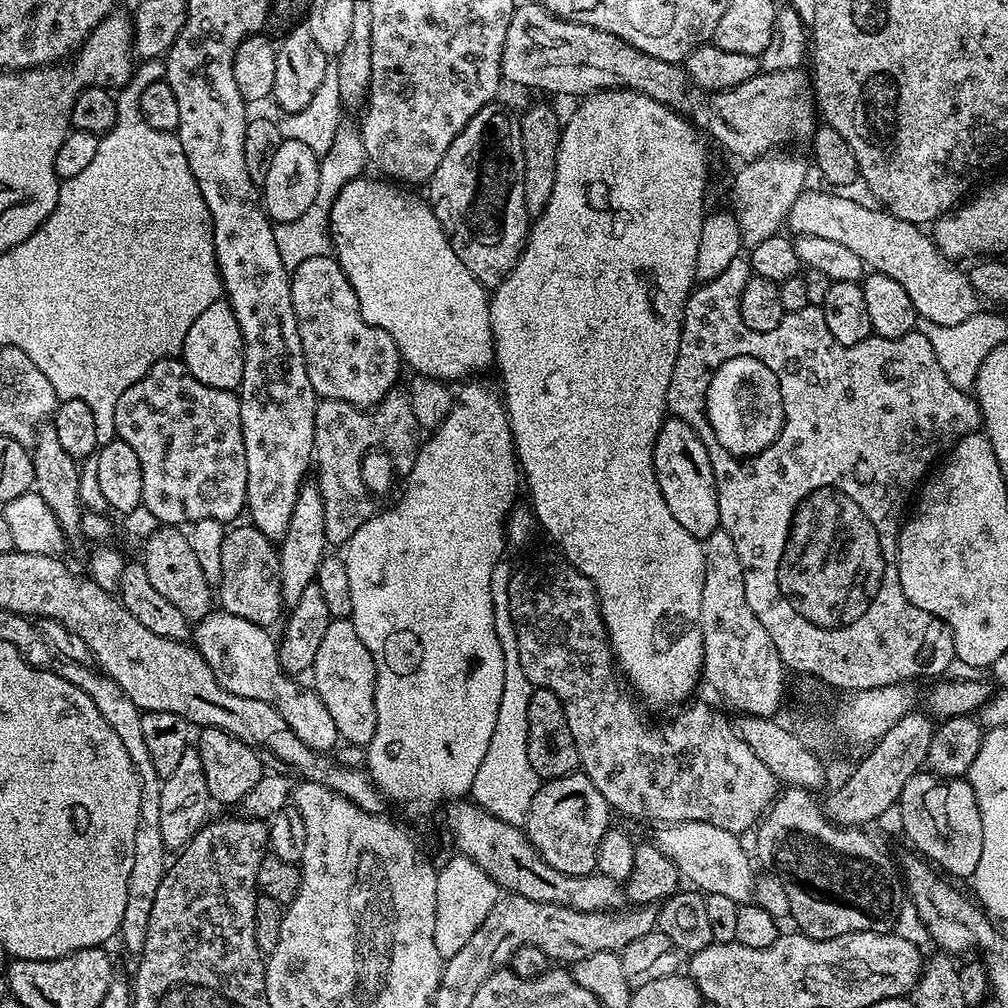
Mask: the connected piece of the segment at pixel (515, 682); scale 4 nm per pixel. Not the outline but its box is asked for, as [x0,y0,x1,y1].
[470,562,542,826]

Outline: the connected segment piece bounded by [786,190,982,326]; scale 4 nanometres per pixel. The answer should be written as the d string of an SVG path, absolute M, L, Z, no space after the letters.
M805 190L800 193L794 206L790 206L786 221L789 233L796 236L814 234L818 238L830 238L834 242L842 242L842 246L850 246L850 250L854 250L854 254L858 254L858 258L862 258L864 265L872 272L880 272L886 278L894 278L894 282L905 288L906 294L910 294L910 302L914 302L914 310L920 320L938 322L938 326L958 326L958 322L966 322L966 318L981 311L982 301L976 295L971 279L965 273L963 276L953 261L941 255L931 235L921 225L899 220L891 212L879 207L867 209L849 195L837 194L832 190L824 191L828 192Z

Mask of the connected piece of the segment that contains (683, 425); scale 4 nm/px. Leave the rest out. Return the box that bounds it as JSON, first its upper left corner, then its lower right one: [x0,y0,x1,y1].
[654,418,720,542]

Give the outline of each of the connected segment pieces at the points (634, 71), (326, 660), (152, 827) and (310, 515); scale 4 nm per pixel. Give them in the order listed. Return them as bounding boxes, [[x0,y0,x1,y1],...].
[[500,2,818,162],[310,618,376,746],[52,657,166,954],[278,482,328,605]]

